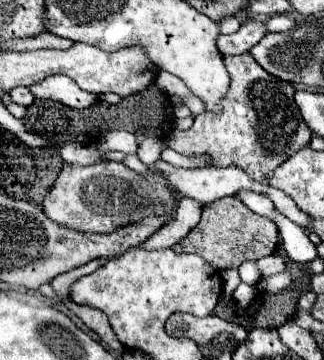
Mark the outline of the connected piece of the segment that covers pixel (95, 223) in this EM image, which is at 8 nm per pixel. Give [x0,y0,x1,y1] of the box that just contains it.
[42,161,180,233]

